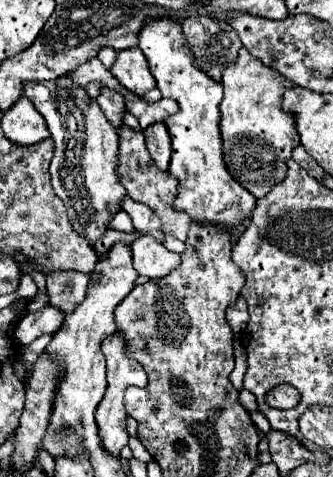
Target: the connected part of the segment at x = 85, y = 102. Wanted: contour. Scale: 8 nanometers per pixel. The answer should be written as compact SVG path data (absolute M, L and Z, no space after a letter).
M58 78L52 82L28 82L24 84L22 96L32 100L34 108L44 116L52 138L54 138L54 158L50 162L50 176L52 176L52 186L58 198L64 202L68 210L68 220L74 226L74 230L88 240L88 244L94 248L96 242L106 234L110 220L114 218L116 212L122 210L122 200L126 196L124 186L120 184L116 176L116 132L114 126L110 126L110 120L104 116L96 100L92 100L84 88L72 86L70 78Z

